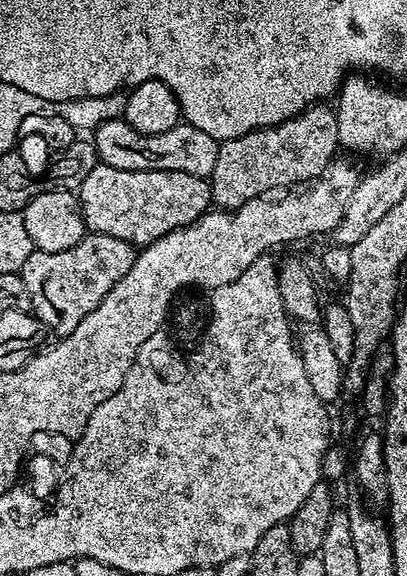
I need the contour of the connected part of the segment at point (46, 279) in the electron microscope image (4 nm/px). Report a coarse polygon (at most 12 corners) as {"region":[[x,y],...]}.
{"region":[[88,233],[33,250],[18,273],[53,336],[78,329],[134,265],[133,244]]}

